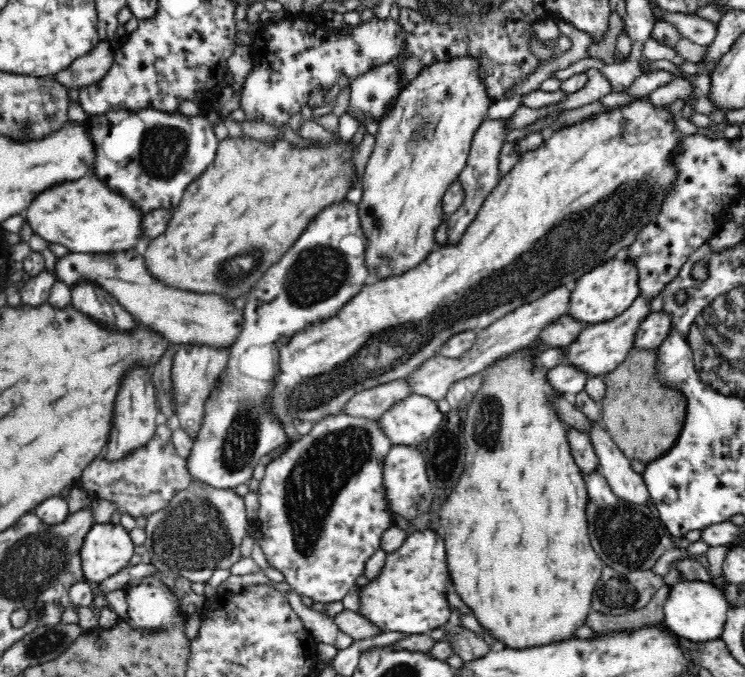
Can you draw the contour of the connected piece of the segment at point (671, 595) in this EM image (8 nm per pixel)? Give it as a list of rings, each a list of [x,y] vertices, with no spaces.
[[[691,580],[681,581],[670,587],[664,603],[663,622],[677,636],[696,643],[709,643],[721,639],[729,603],[720,589],[711,582]]]

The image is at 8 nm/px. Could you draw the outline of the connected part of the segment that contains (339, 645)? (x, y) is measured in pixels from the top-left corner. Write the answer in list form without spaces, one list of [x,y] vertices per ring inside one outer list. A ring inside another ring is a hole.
[[[284,593],[284,597],[288,599],[288,603],[298,613],[299,619],[302,620],[312,635],[312,639],[317,643],[332,645],[338,651],[346,650],[353,644],[352,637],[339,629],[333,618],[324,617],[320,611],[310,609],[309,606],[302,603],[298,593]]]

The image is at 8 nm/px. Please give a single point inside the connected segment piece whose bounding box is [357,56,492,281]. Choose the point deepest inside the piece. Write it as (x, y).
(422, 143)

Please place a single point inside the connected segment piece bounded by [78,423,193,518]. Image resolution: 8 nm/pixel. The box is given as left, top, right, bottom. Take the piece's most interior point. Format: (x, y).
(142, 483)

